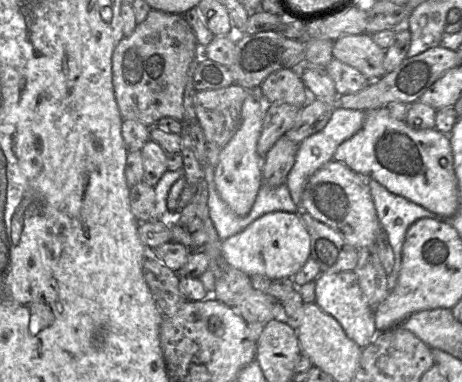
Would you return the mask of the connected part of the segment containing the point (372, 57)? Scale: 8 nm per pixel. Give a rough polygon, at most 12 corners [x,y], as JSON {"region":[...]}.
{"region":[[368,33],[339,38],[334,59],[370,82],[385,75],[385,50]]}

